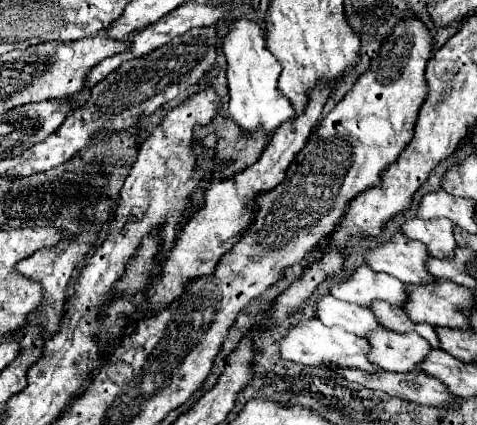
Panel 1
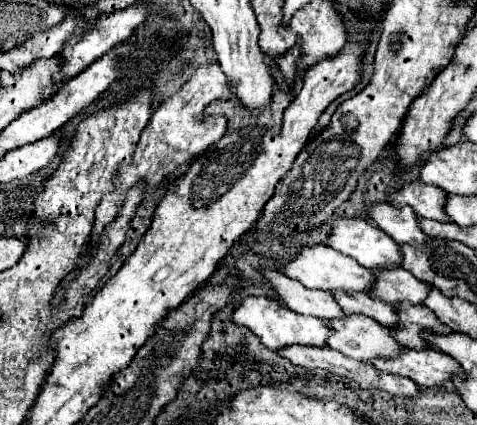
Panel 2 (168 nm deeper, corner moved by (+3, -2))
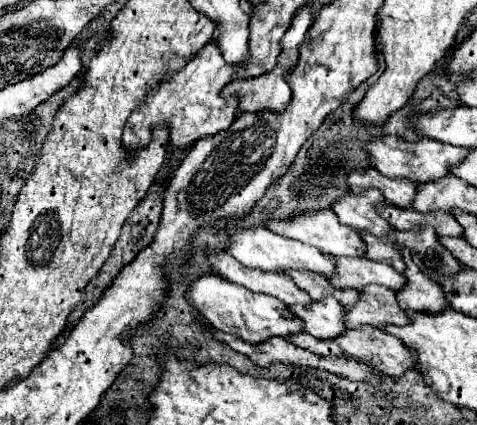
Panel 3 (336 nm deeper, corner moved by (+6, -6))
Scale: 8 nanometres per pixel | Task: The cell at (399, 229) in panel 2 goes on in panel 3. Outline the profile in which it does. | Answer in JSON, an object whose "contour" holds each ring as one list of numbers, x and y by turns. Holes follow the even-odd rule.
{"contour":[[367,188,361,194,349,192,343,198,335,200,331,210,337,214,341,224,347,224,357,230,367,230,375,236,385,236,391,232,391,226,375,210,375,204,385,204,385,202,387,200,383,198,381,192]]}

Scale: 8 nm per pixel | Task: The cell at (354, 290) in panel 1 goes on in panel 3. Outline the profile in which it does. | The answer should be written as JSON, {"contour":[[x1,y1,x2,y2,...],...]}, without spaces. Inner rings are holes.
{"contour":[[263,226,241,228,241,230,233,232,229,242,225,244,225,250,233,258,237,258,241,264,245,264,249,268,261,268,267,272,281,272,283,274,285,268,295,268,295,270,311,270,311,272,317,272,321,276,329,276,335,268,333,260,329,256,321,254,317,248,301,244,297,240,289,240,285,236,279,236,279,234,275,234]]}

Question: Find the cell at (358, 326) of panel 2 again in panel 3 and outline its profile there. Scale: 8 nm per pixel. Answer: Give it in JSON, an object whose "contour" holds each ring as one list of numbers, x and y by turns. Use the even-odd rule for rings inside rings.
{"contour":[[323,296,321,300,315,300,313,304,307,304,305,308,289,308,289,316,297,316,297,320,305,322,305,332,327,340,327,338,335,338,345,330,343,324,343,306,333,298,333,296]]}

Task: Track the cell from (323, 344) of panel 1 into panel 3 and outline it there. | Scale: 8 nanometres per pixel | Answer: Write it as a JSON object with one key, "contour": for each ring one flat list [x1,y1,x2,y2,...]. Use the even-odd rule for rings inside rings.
{"contour":[[203,274,197,280,189,282,187,286,187,302,197,308,197,312,217,330,229,332,233,336,239,336,241,340,249,344,259,344,271,336,283,336,303,332,301,320,287,320,283,318,285,304,273,296,249,292,245,286,233,284,217,274]]}

